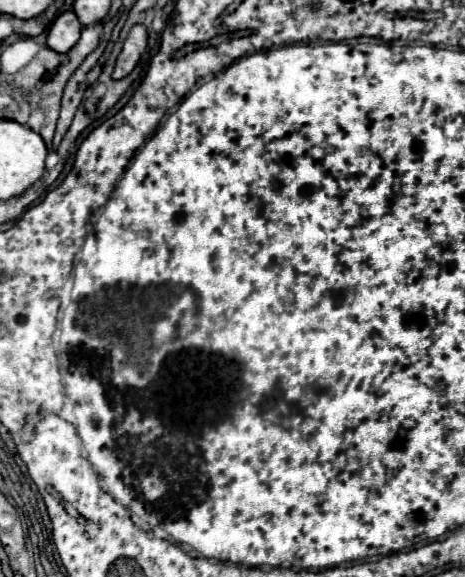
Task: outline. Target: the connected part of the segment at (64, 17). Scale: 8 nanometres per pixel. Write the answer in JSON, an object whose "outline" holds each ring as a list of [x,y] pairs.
{"outline":[[[73,11],[61,13],[53,21],[53,25],[47,33],[47,47],[51,47],[57,53],[67,53],[79,41],[81,29],[83,27],[81,27],[81,23]]]}

